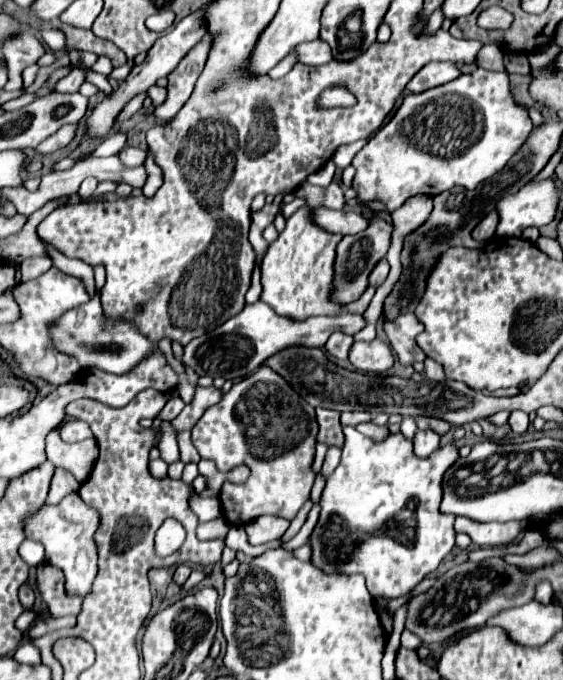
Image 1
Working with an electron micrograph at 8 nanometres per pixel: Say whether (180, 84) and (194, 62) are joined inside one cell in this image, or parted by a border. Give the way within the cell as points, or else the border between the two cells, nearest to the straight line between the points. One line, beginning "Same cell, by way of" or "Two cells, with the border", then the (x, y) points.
Same cell, by way of (186, 72)

